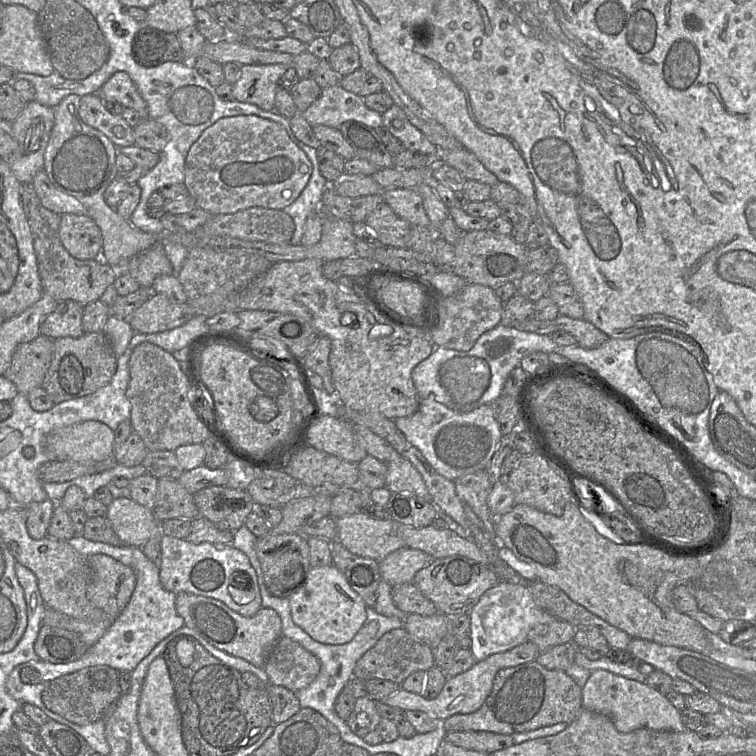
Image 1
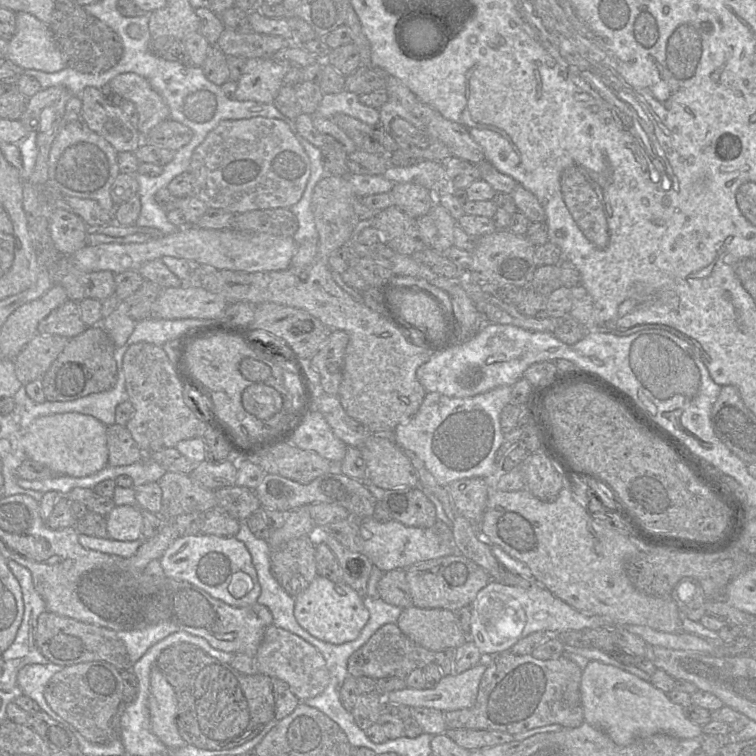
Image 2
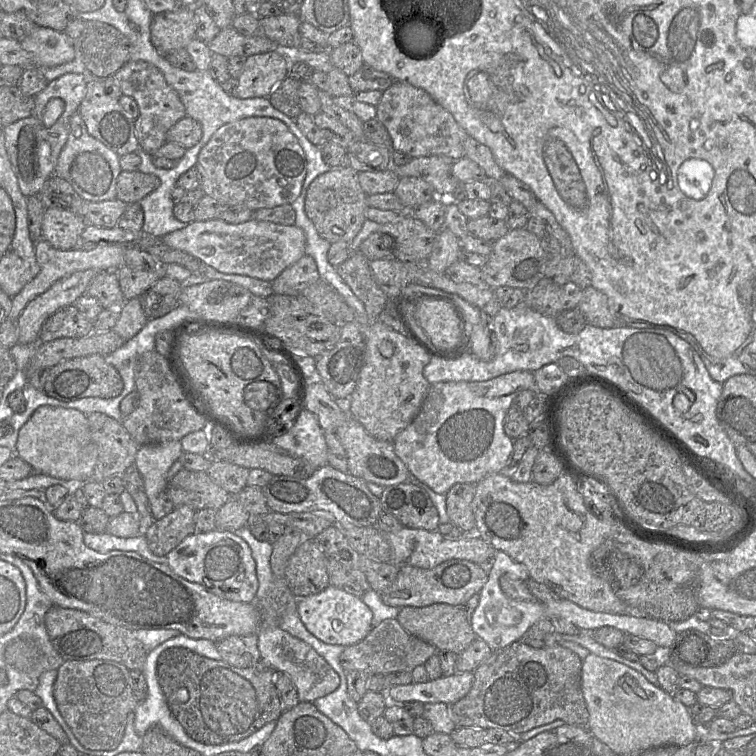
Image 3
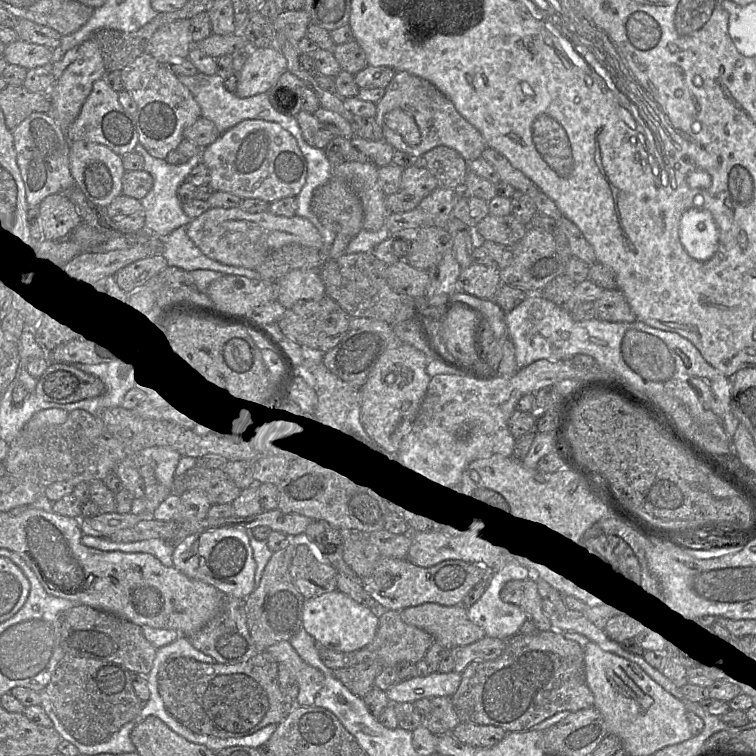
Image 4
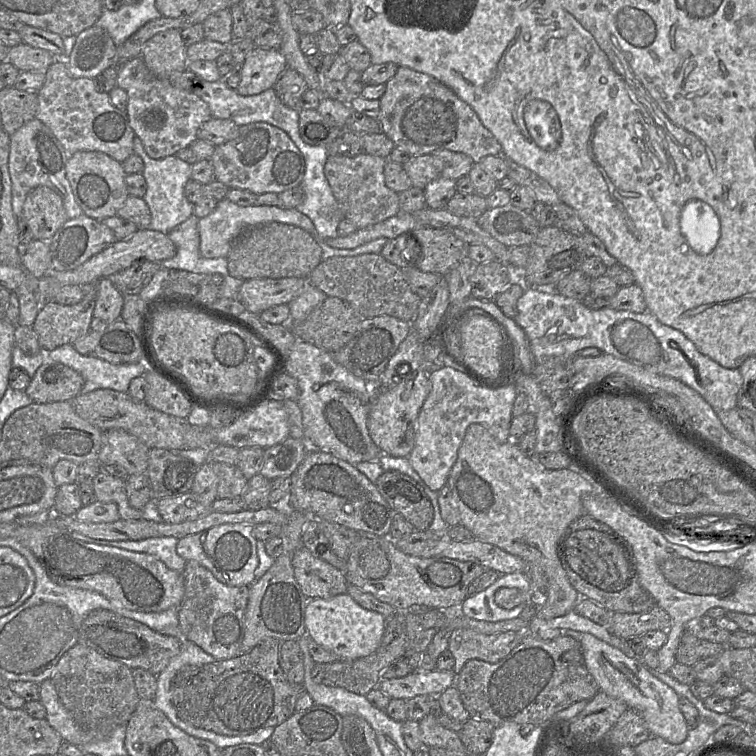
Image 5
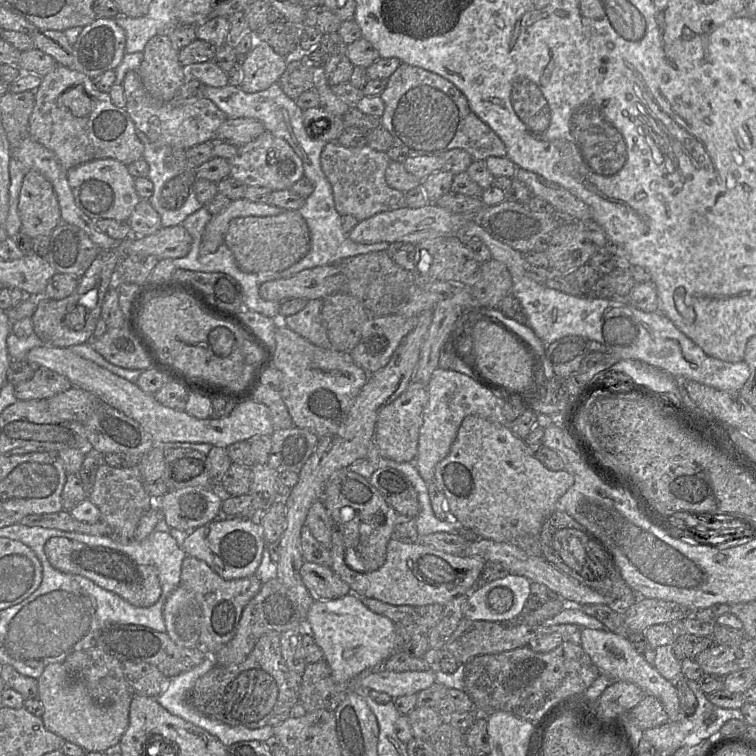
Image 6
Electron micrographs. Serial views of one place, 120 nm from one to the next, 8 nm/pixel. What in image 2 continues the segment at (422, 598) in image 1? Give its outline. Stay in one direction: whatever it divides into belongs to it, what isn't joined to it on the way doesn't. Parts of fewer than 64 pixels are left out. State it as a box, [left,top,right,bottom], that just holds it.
[378,570,412,609]

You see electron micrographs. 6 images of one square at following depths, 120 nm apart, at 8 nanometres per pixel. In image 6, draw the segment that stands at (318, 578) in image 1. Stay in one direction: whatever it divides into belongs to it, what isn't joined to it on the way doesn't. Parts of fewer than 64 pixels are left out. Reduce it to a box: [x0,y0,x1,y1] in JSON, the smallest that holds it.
[304,593,396,682]

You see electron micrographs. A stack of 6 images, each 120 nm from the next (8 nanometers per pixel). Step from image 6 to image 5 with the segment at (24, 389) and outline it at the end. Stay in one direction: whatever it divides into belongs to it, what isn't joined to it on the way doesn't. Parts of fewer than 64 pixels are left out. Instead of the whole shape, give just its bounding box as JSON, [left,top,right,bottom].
[25,358,84,403]

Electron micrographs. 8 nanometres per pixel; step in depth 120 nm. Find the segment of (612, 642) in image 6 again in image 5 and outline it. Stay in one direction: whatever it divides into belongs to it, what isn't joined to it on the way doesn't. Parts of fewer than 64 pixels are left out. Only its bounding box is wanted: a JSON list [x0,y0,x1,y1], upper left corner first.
[581,633,689,744]

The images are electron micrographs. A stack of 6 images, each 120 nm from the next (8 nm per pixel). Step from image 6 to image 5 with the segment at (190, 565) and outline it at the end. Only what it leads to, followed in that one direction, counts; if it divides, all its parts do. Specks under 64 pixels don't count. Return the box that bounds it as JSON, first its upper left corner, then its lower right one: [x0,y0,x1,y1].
[178,560,250,660]

